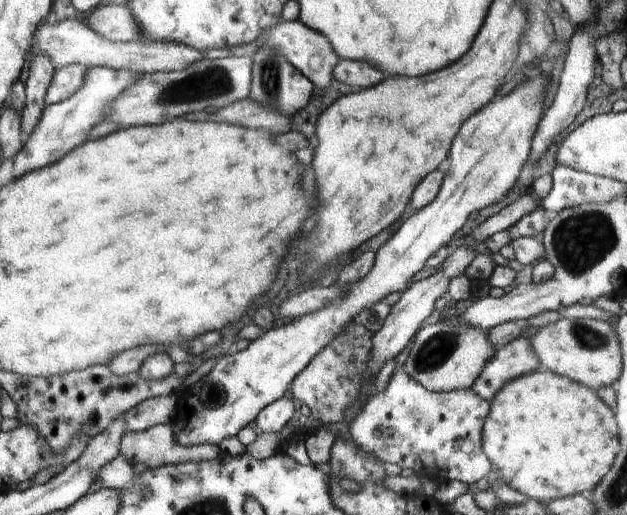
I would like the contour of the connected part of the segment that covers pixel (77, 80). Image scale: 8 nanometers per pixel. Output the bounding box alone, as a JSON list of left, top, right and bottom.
[45,64,88,105]

